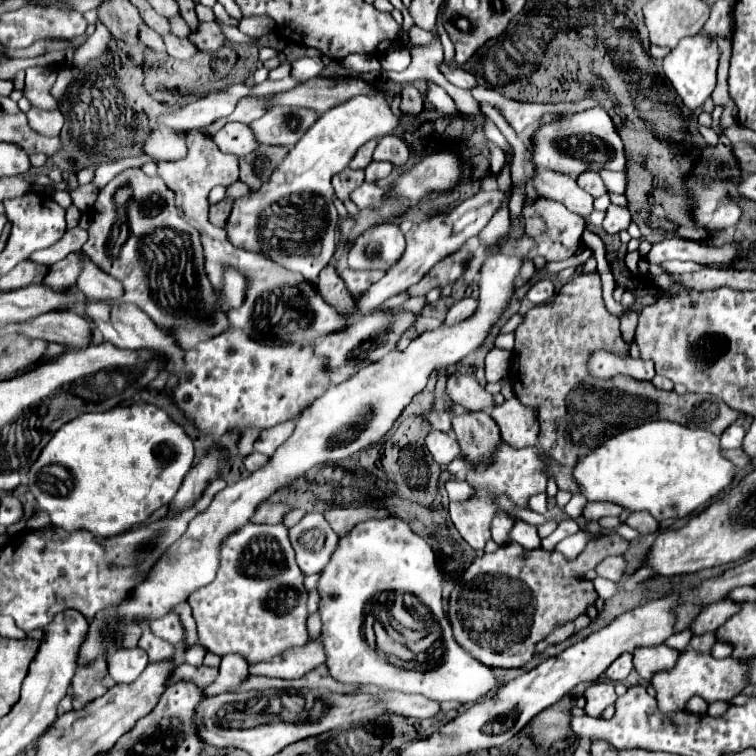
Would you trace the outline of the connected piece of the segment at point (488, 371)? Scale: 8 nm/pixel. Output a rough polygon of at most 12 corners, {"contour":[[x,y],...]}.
{"contour":[[493,348],[485,358],[487,382],[497,382],[511,367],[512,352]]}

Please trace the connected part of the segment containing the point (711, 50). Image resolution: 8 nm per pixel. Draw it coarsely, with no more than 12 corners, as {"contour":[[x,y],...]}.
{"contour":[[686,37],[662,69],[688,109],[716,87],[718,45]]}

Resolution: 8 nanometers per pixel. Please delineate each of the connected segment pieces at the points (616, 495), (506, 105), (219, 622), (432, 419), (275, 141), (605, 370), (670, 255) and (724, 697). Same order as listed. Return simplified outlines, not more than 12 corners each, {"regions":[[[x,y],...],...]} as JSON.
{"regions":[[[666,419],[578,459],[588,501],[686,517],[734,465]],[[486,85],[472,87],[476,101],[492,103],[520,133],[554,115],[576,113],[580,103],[522,103]],[[248,523],[188,599],[202,645],[248,663],[302,647],[288,527]],[[426,411],[422,417],[432,429],[448,433],[450,415],[444,411]],[[270,107],[248,123],[260,145],[294,147],[316,121],[304,107]],[[592,351],[586,369],[592,379],[624,375],[654,377],[654,363]],[[668,235],[652,247],[650,263],[670,259],[700,265],[734,261],[736,243],[704,247]],[[692,645],[652,675],[660,711],[736,697],[750,667]]]}

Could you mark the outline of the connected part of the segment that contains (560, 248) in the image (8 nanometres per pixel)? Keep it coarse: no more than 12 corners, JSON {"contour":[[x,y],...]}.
{"contour":[[558,201],[524,205],[536,255],[564,261],[578,253],[586,221]]}

